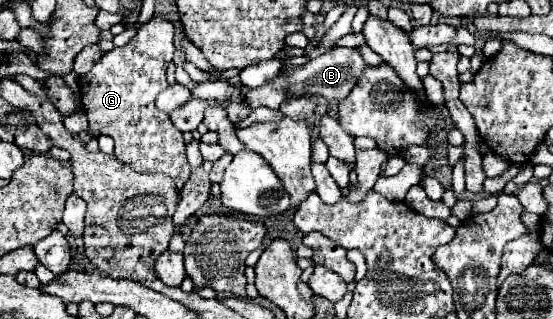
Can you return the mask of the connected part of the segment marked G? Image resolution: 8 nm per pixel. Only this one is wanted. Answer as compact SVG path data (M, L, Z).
M153 16L149 22L141 24L131 42L123 48L113 48L107 52L89 74L79 78L81 86L81 106L89 118L89 130L99 130L105 136L115 140L115 156L135 168L135 172L163 172L173 178L177 192L189 180L191 166L185 156L185 142L181 132L171 124L165 112L159 112L155 106L155 96L167 86L165 68L173 60L173 22Z

